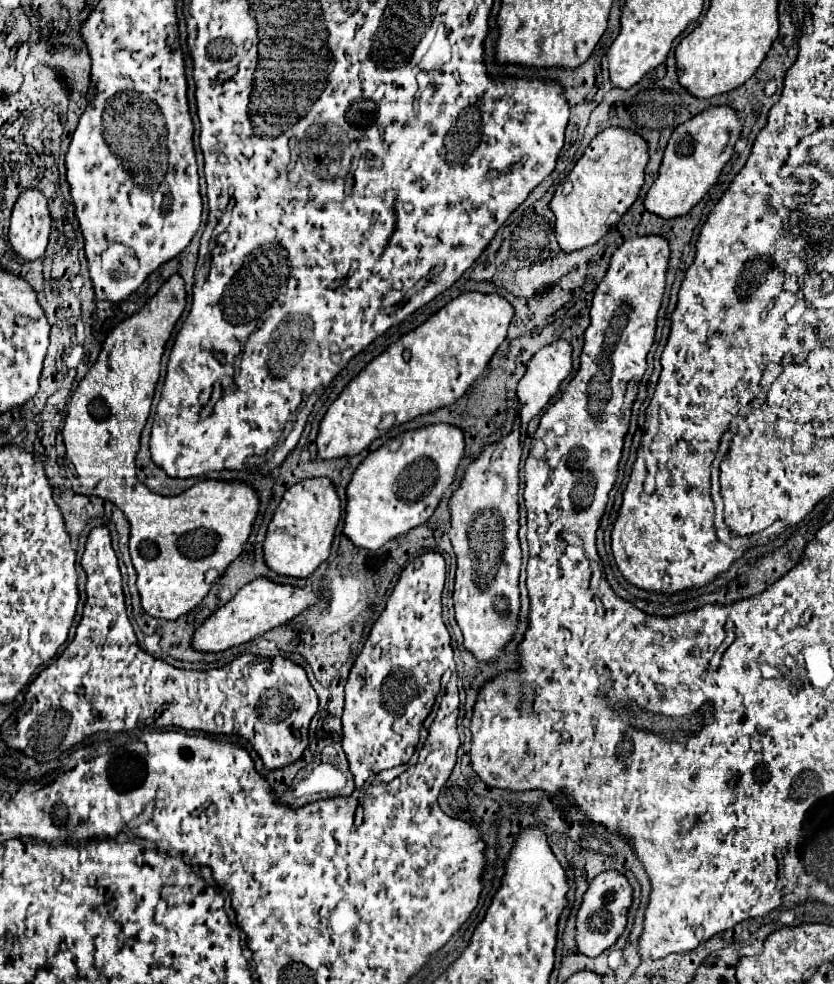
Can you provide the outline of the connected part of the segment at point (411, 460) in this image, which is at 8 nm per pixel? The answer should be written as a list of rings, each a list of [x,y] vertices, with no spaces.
[[[428,424],[416,430],[408,430],[404,434],[402,446],[394,452],[388,444],[382,444],[378,450],[370,452],[366,460],[356,468],[350,484],[348,484],[348,504],[346,504],[346,520],[344,520],[344,534],[360,548],[378,550],[388,540],[410,532],[412,528],[424,524],[436,510],[442,500],[446,488],[454,482],[456,470],[460,460],[464,458],[464,436],[458,426],[450,424]]]

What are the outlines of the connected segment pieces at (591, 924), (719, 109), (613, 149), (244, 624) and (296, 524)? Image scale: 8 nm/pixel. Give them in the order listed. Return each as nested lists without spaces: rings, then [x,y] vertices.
[[[606,870],[598,874],[590,882],[590,888],[584,894],[584,902],[576,916],[578,950],[594,958],[594,956],[600,956],[604,950],[612,948],[626,928],[630,906],[632,906],[632,886],[628,884],[628,878],[616,870]]]
[[[710,106],[694,116],[694,120],[680,124],[668,140],[658,178],[646,194],[646,210],[662,218],[688,214],[704,198],[708,188],[716,184],[722,168],[734,154],[734,144],[738,142],[742,128],[744,124],[738,118],[738,112],[730,106]]]
[[[606,128],[592,138],[590,146],[568,174],[572,192],[554,192],[550,202],[550,208],[556,214],[556,240],[564,252],[596,244],[610,230],[610,226],[628,212],[644,184],[644,168],[648,160],[648,144],[636,132]]]
[[[256,578],[254,582],[240,588],[228,604],[220,606],[210,618],[206,618],[206,622],[194,632],[192,644],[196,650],[202,650],[202,652],[220,652],[232,646],[246,644],[254,640],[256,636],[262,636],[268,630],[290,622],[294,616],[310,608],[310,604],[316,604],[318,596],[326,596],[326,592],[318,590],[316,586],[302,588],[302,586],[278,584],[268,578]]]
[[[308,478],[288,488],[264,540],[264,560],[268,568],[294,578],[310,576],[330,556],[340,512],[340,498],[330,478]]]

